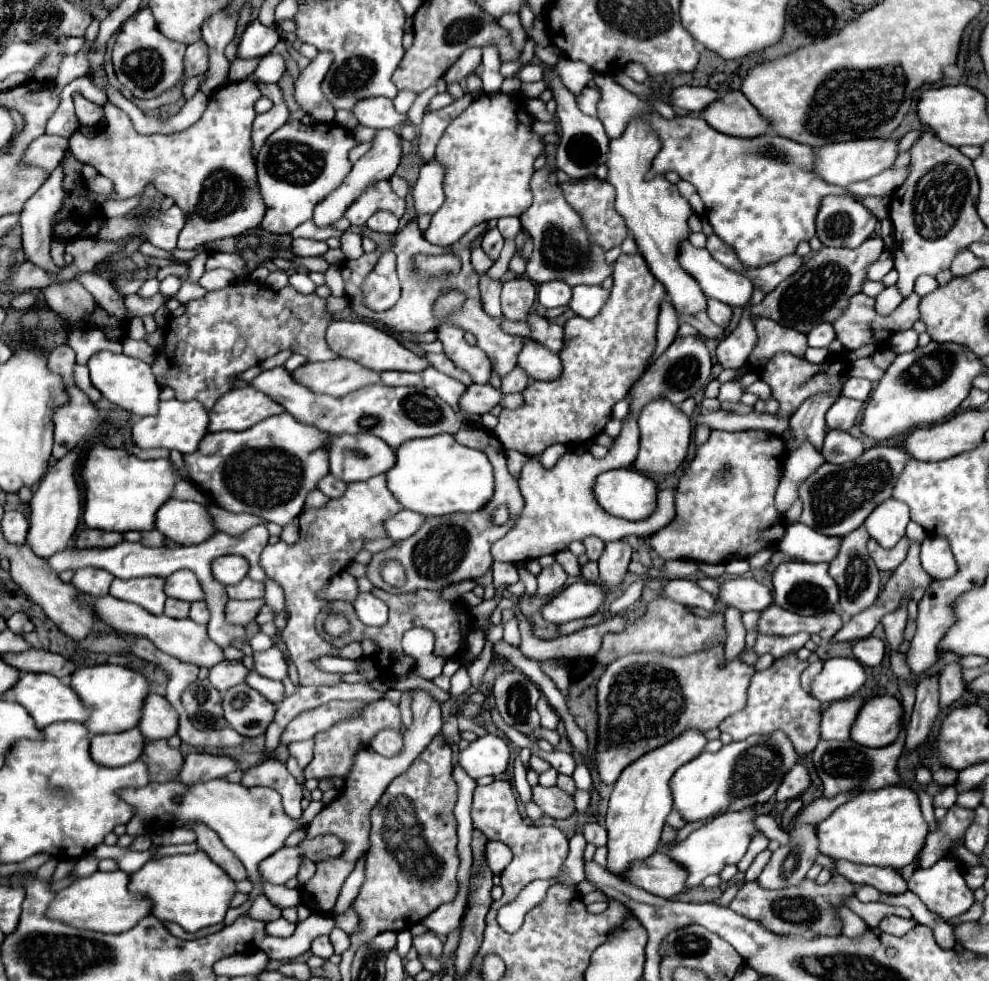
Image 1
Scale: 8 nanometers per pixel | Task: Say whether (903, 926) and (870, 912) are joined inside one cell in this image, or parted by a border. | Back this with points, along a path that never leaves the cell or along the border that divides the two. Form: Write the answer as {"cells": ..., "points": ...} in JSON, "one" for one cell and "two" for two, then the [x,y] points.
{"cells":"two","points":[[878,928],[880,921],[882,921],[884,917],[890,915],[897,915],[898,917],[903,917],[904,919],[913,918]]}

